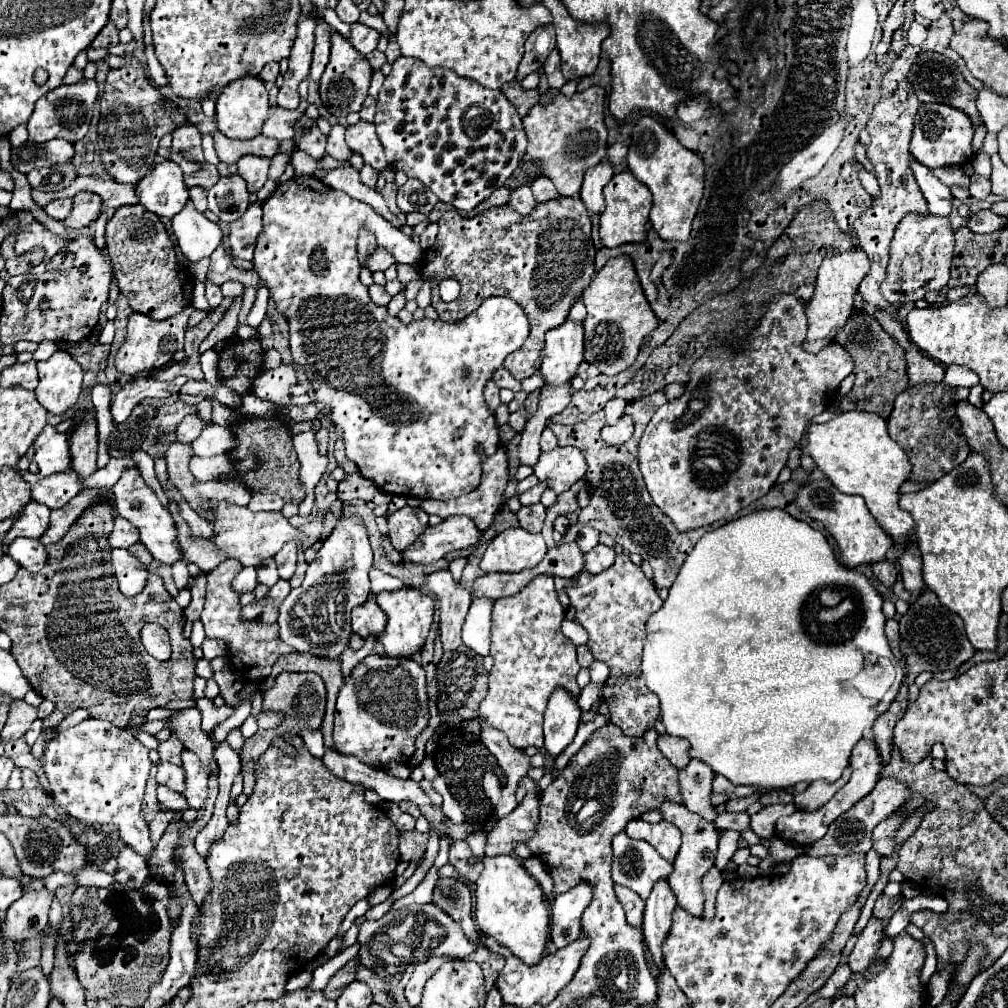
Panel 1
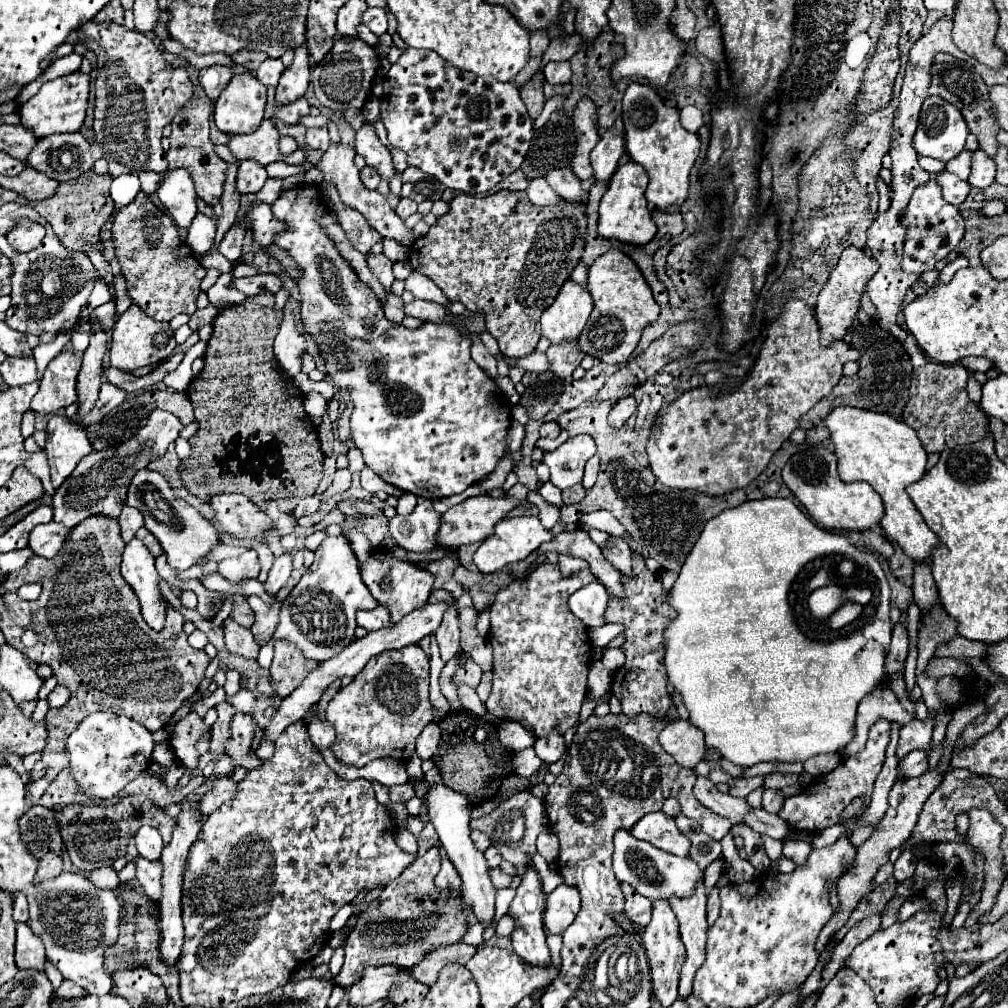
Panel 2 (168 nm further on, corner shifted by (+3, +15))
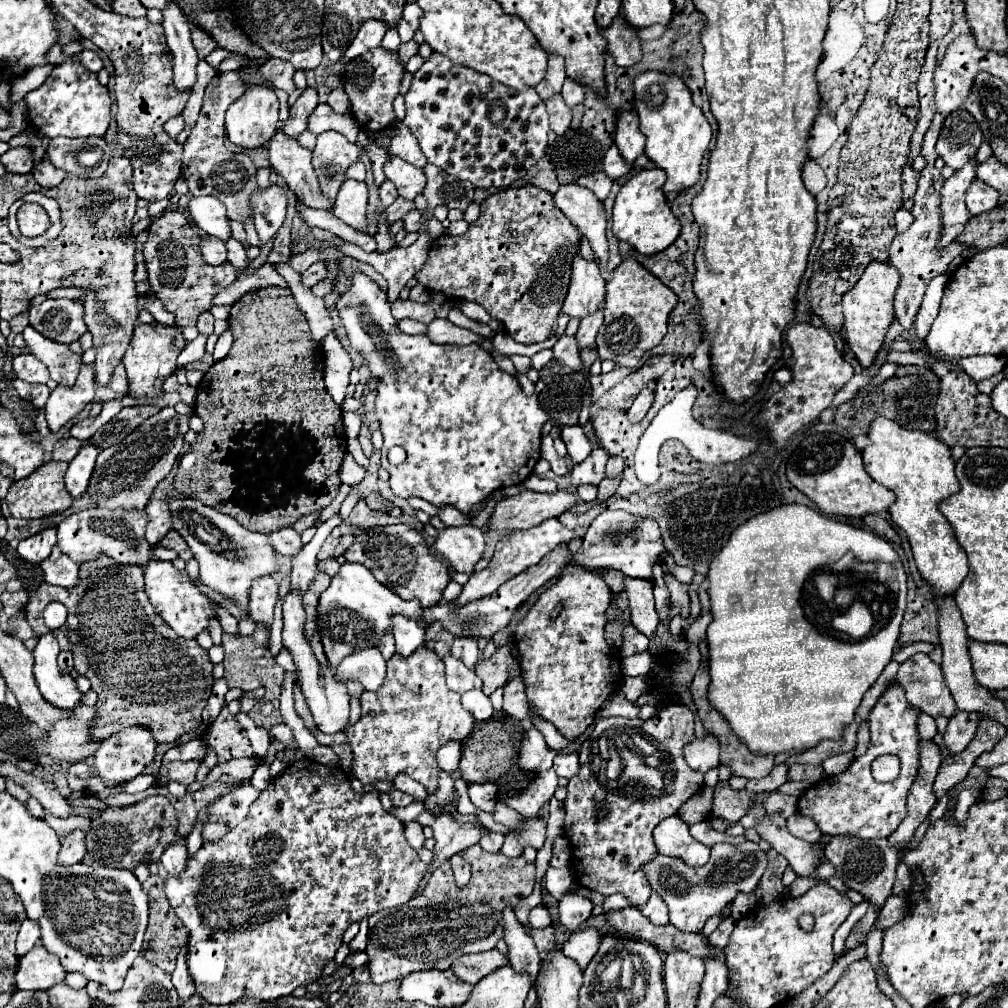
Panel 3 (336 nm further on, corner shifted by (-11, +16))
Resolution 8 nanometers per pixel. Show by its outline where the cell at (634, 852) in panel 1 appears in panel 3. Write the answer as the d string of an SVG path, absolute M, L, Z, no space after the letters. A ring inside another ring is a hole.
M756 842L742 844L716 844L708 864L692 868L680 858L666 854L656 854L648 864L642 866L644 876L650 882L650 888L662 896L670 910L670 924L682 932L700 932L704 922L722 912L726 904L734 900L738 892L752 892L766 870L766 852L758 848ZM742 856L742 860L736 860ZM716 866L716 870L714 870Z

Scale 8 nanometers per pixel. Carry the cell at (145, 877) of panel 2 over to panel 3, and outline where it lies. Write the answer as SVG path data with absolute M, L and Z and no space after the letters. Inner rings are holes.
M302 758L290 764L282 776L272 779L266 790L260 792L258 800L250 806L250 814L230 830L222 840L204 844L194 856L188 858L188 864L182 874L168 876L164 880L164 892L176 910L178 918L190 930L188 942L188 966L190 976L194 978L196 992L210 1004L232 1004L240 998L256 998L256 1000L274 1000L280 996L292 994L298 986L316 980L322 974L322 968L328 960L334 958L336 950L342 946L342 934L352 922L360 922L364 916L370 916L384 908L394 908L406 904L418 890L422 878L426 876L428 864L416 856L416 850L408 846L404 838L404 824L390 812L386 812L380 804L378 792L358 794L352 790L352 784L342 768L328 768L324 764Z

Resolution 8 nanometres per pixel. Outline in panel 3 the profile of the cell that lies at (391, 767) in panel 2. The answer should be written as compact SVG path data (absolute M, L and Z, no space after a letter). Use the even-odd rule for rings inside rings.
M400 772L400 774L396 774L396 778L394 778L394 788L398 788L398 790L402 790L402 792L406 792L406 794L412 794L416 800L426 800L426 788L420 784L420 782L416 782L414 778L410 778L408 774L404 774L404 772Z

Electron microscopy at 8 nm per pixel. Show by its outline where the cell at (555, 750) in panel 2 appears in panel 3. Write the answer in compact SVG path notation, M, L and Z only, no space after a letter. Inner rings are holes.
M558 752L556 758L554 758L554 770L558 776L564 776L564 778L572 778L576 772L578 772L578 752L568 752L568 754L562 754Z

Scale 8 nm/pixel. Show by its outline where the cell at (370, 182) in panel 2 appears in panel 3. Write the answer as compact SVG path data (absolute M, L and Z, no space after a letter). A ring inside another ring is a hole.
M384 180L382 186L380 186L380 198L384 202L384 206L390 206L394 200L396 200L398 192L396 192L396 186L390 182L390 180Z

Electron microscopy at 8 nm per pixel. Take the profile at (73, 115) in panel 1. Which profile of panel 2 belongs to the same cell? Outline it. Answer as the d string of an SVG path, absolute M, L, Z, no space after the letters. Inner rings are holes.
M76 71L76 73L44 83L34 97L30 97L26 103L20 105L22 125L30 129L38 139L54 135L54 133L78 131L84 123L86 109L88 109L88 93L90 93L88 85L90 85L90 77L82 71Z

